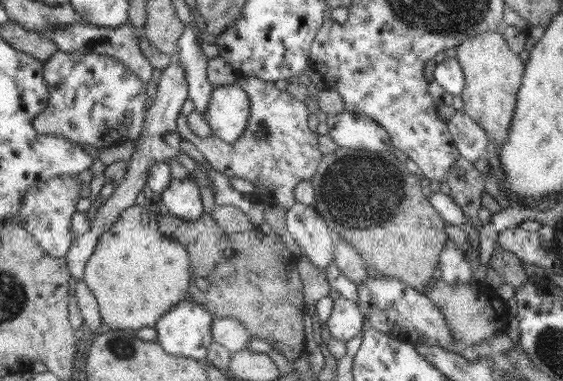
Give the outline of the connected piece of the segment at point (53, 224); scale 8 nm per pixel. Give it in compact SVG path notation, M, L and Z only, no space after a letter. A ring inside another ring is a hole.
M79 174L60 175L50 181L41 182L38 186L26 191L22 199L22 207L18 211L19 222L22 222L26 232L37 240L37 243L54 258L62 258L74 242L70 223L72 215L78 213L81 198L81 182Z

